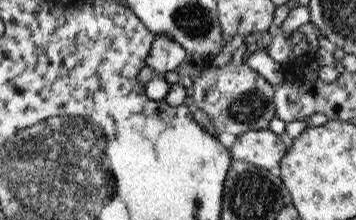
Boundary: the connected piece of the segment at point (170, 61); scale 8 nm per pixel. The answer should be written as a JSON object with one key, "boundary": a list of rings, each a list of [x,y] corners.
{"boundary":[[[164,34],[157,35],[151,47],[152,54],[147,54],[146,64],[158,77],[178,69],[186,58],[184,47]]]}

